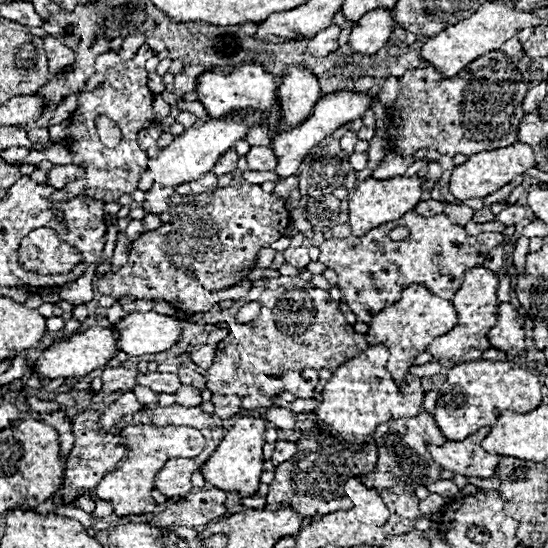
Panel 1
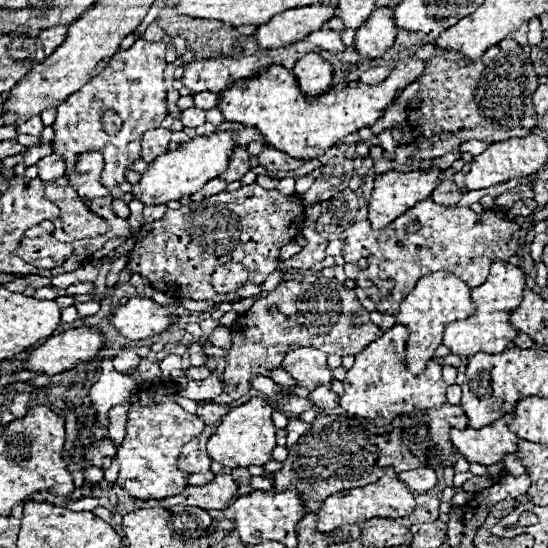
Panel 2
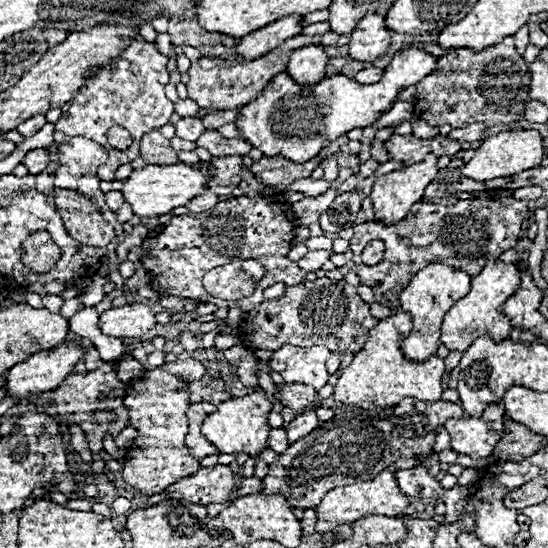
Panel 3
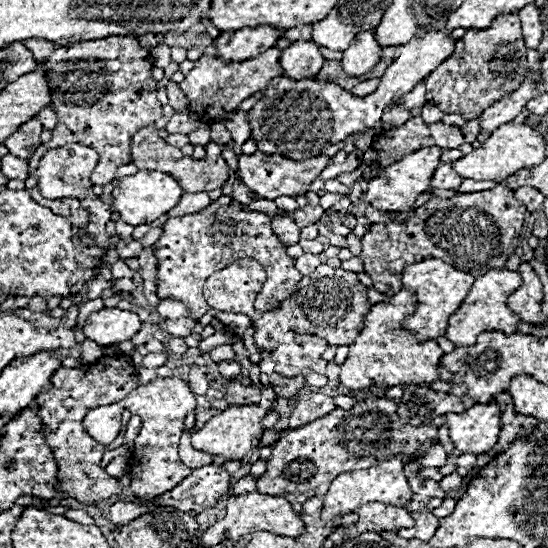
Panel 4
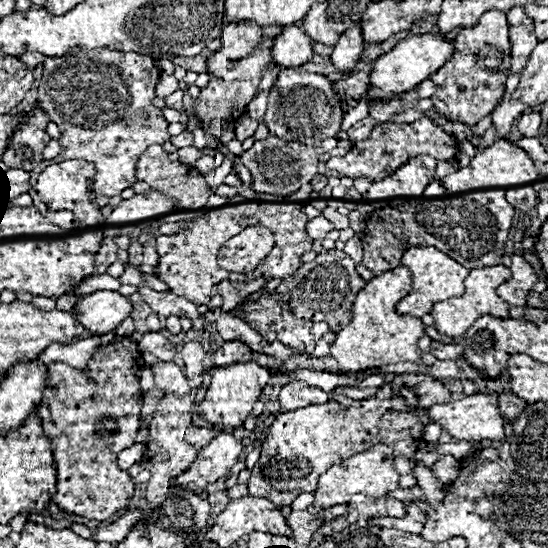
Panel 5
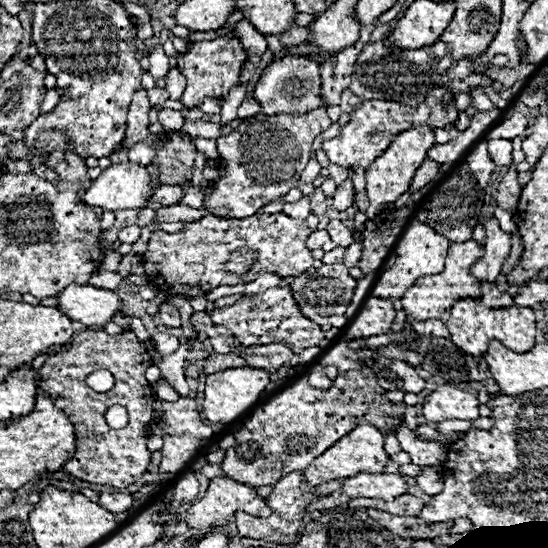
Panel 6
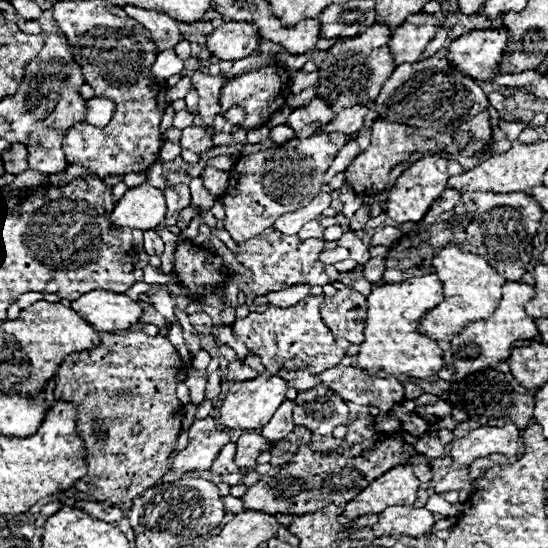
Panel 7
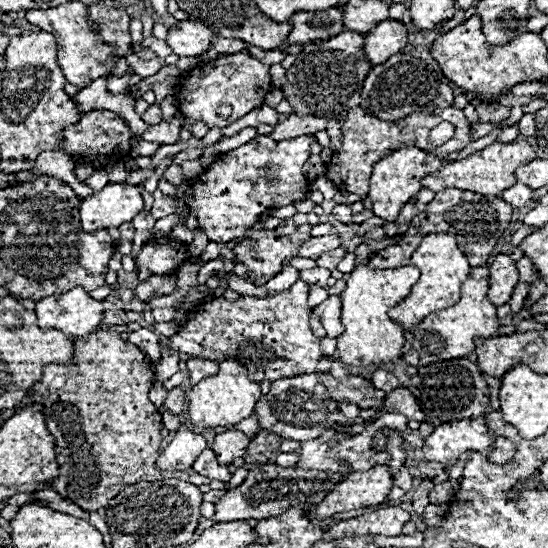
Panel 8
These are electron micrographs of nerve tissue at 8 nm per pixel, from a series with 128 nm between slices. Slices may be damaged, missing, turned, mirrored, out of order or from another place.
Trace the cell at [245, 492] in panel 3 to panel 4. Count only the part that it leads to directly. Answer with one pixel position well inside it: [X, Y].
[247, 484]

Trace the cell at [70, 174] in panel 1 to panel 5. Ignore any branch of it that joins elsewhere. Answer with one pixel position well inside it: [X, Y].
[16, 182]

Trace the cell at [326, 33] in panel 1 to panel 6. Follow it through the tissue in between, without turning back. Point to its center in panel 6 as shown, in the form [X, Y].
[211, 68]

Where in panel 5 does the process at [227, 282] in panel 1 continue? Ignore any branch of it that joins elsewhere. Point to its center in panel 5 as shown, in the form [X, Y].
[187, 259]

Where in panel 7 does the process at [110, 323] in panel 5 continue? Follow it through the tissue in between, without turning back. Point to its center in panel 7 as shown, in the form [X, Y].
[106, 311]

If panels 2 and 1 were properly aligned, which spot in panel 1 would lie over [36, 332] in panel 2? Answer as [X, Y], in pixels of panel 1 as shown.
[25, 342]

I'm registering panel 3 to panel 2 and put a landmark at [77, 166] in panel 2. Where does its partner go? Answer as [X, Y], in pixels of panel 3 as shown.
[78, 164]

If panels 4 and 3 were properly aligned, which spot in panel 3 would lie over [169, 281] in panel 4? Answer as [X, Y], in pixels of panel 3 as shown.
[173, 274]

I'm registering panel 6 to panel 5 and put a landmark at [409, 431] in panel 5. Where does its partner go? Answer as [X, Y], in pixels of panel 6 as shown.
[397, 413]

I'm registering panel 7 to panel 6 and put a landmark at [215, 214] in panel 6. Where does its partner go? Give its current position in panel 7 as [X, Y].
[235, 230]

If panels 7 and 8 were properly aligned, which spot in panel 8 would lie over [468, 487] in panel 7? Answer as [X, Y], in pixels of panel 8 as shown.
[446, 484]

